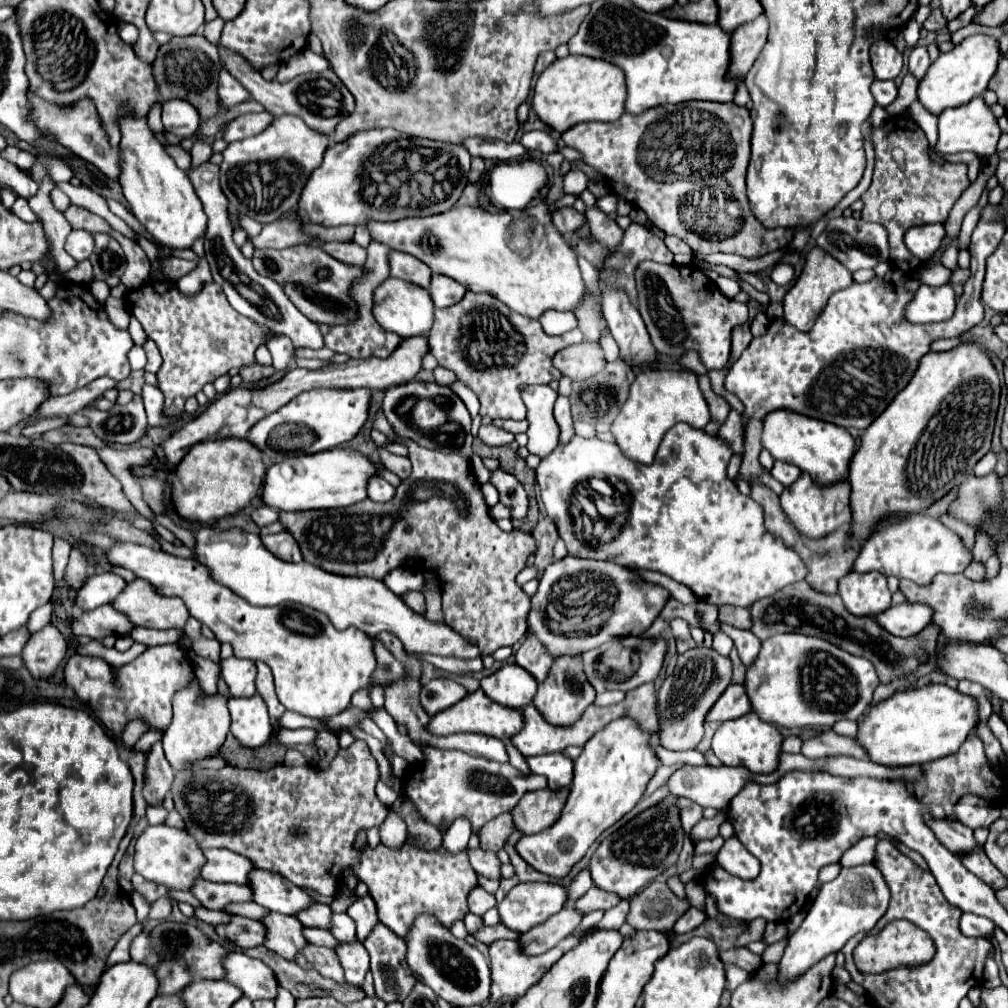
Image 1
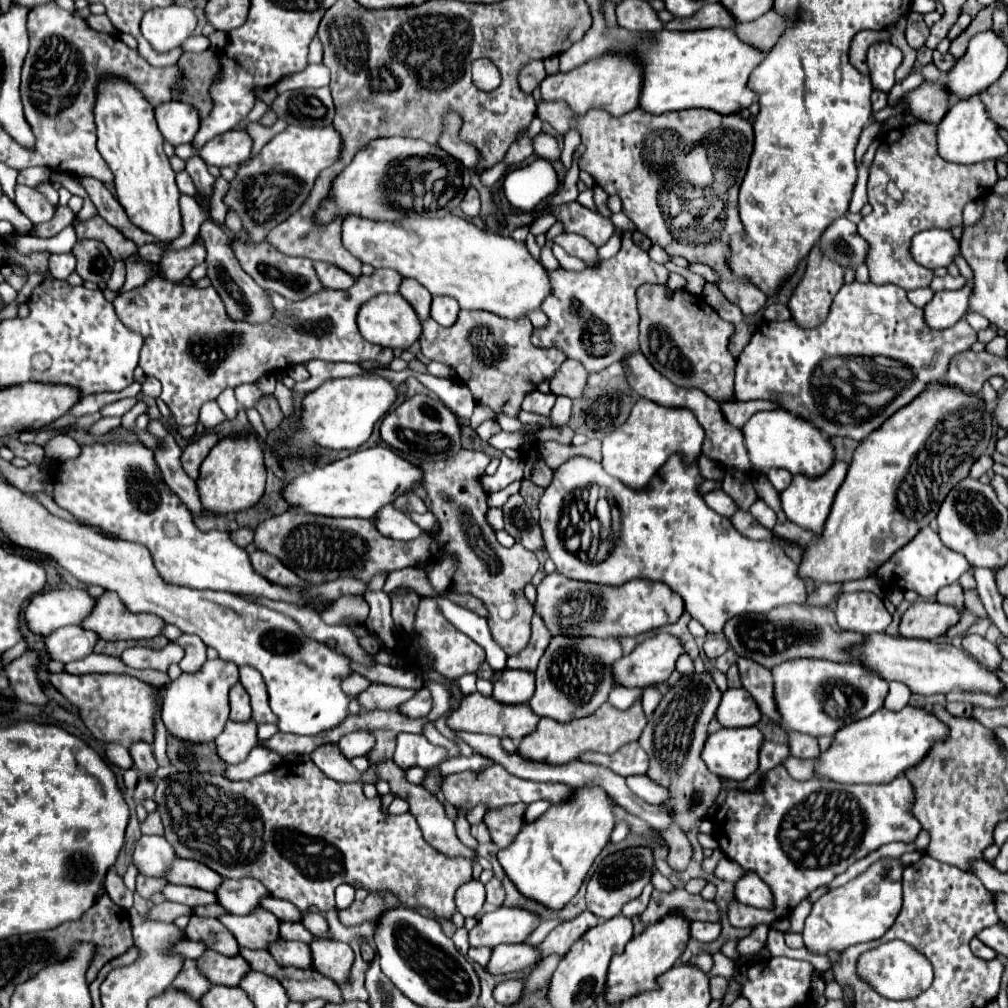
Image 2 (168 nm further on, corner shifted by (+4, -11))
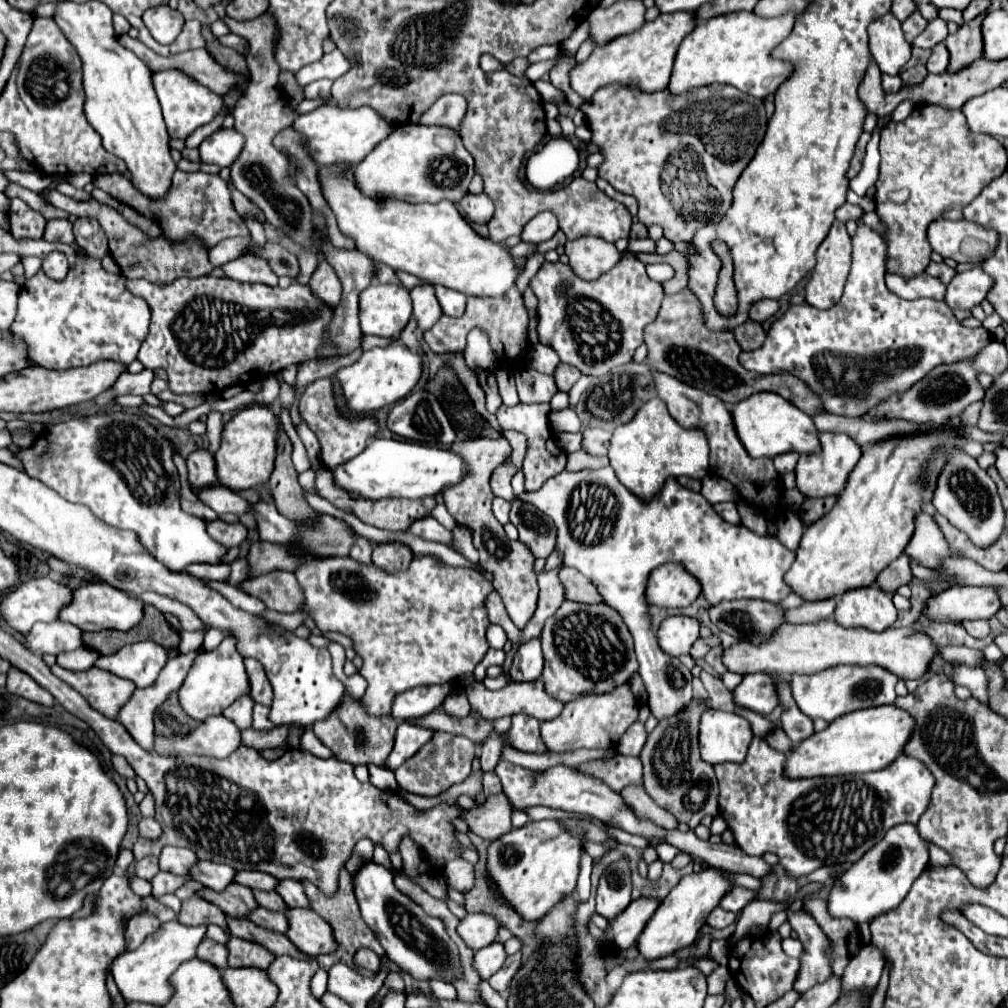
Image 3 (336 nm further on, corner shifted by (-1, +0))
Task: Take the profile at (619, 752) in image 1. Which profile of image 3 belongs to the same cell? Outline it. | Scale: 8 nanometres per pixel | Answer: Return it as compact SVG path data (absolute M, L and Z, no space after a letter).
M555 819L527 823L491 841L487 849L487 875L495 885L497 897L513 907L523 921L541 919L557 901L575 891L581 845L583 841L563 831Z

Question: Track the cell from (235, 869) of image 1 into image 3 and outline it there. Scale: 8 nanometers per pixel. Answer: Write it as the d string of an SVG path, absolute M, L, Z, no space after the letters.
M163 847L159 855L159 869L169 871L173 875L187 875L189 867L197 861L195 853L191 849L181 847Z

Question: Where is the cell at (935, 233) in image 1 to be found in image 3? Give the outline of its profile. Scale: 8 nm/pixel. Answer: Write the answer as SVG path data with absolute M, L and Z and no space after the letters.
M937 219L929 225L927 235L933 251L941 257L951 257L957 263L971 265L981 265L985 259L993 257L999 241L995 229L969 223L965 219Z

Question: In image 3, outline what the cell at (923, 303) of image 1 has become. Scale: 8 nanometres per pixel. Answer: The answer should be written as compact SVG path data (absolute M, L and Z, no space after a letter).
M971 267L969 271L957 273L947 285L945 303L951 309L973 309L987 297L991 287L993 277L989 277L981 267Z

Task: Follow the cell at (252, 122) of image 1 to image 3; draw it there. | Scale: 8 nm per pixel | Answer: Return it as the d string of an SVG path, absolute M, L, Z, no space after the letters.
M219 129L199 145L201 161L229 167L239 157L243 143L245 139L235 129Z

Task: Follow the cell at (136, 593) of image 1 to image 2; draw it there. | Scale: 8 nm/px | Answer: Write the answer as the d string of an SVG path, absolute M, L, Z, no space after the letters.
M104 592L98 598L98 604L94 606L92 614L82 622L82 626L96 632L102 640L140 640L140 638L154 638L162 634L164 620L152 614L132 614L128 612L128 608L124 608L124 604L120 604L116 592Z

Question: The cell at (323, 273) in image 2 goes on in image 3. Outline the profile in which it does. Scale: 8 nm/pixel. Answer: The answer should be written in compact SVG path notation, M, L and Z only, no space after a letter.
M321 261L309 281L309 289L313 291L313 295L325 303L325 305L331 305L335 307L337 301L341 299L341 283L339 283L339 277L335 275L333 267L325 261Z

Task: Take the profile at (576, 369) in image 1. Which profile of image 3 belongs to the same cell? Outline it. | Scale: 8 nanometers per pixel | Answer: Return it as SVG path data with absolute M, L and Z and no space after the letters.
M561 363L555 371L555 381L557 381L557 389L569 393L569 389L577 383L577 379L581 377L581 371L577 371L573 365L565 365Z

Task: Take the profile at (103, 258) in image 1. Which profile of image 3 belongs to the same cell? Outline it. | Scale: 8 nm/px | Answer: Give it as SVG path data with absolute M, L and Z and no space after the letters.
M79 217L73 223L73 231L75 231L75 243L81 249L85 249L85 253L89 257L103 259L103 255L109 253L109 247L107 247L107 241L105 241L105 231L97 223L97 219Z

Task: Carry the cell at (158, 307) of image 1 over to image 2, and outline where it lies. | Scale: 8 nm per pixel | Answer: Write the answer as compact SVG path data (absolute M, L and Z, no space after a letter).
M378 268L370 276L360 276L360 280L344 290L324 290L318 292L302 302L290 304L288 310L276 312L274 318L268 324L248 324L248 322L234 322L228 318L224 302L216 294L216 290L210 288L192 288L186 284L174 284L160 276L154 276L144 286L122 292L116 296L116 314L124 322L126 328L132 328L134 332L140 332L144 338L142 350L140 350L140 366L146 376L154 376L162 382L162 394L160 398L166 402L166 406L172 412L172 420L176 424L196 424L198 422L198 410L204 402L216 400L216 396L224 388L236 388L238 384L250 384L256 382L262 374L276 374L280 370L286 370L286 366L296 366L300 362L320 358L326 362L380 362L390 364L394 360L394 354L390 348L376 346L360 336L356 316L358 308L372 296L382 292L398 292L402 276L398 272L392 272L388 268Z

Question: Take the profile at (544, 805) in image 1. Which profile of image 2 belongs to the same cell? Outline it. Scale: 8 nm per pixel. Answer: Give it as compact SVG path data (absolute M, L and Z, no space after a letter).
M512 804L512 806L504 806L492 812L486 812L484 822L490 828L494 844L498 844L500 848L508 848L512 840L516 840L518 832L524 826L526 808L528 808L526 804Z

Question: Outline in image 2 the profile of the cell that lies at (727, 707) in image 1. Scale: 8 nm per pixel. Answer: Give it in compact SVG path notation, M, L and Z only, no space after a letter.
M734 688L724 692L716 712L716 720L722 724L722 727L754 726L760 720L760 710L754 698L744 688Z

